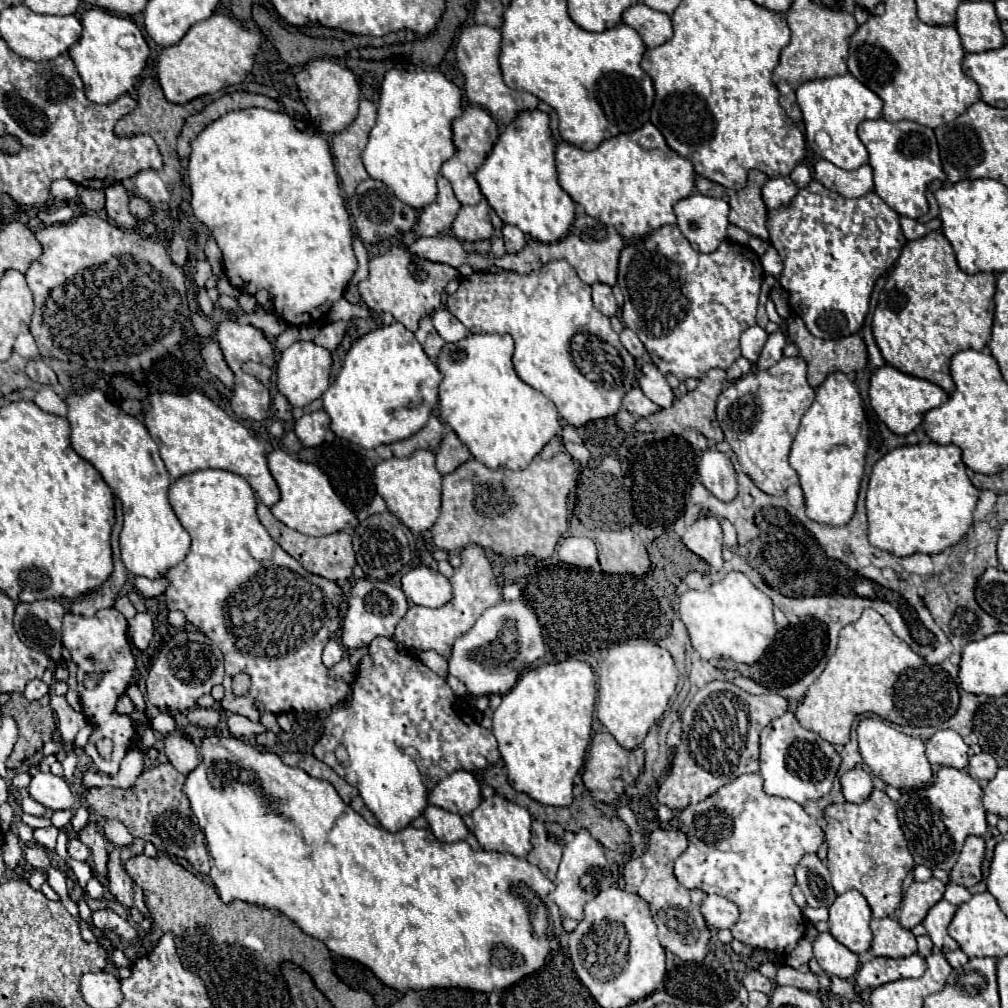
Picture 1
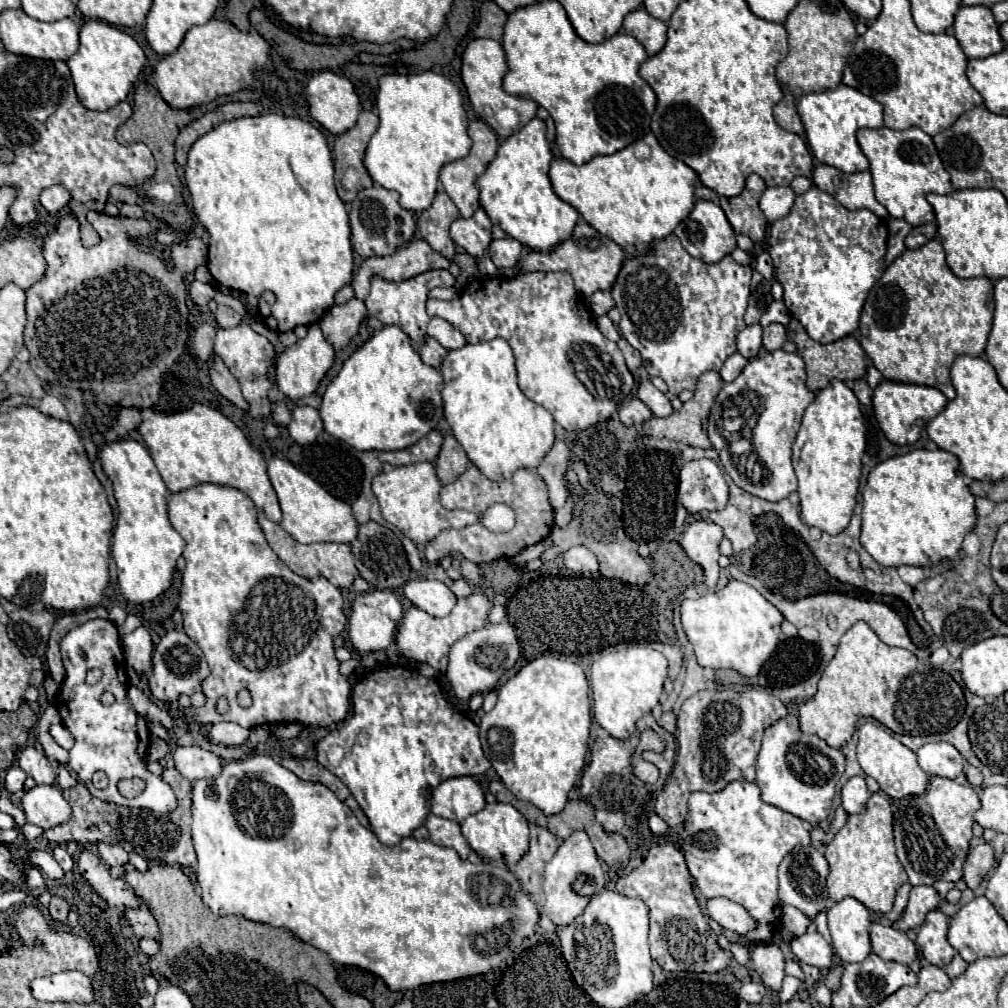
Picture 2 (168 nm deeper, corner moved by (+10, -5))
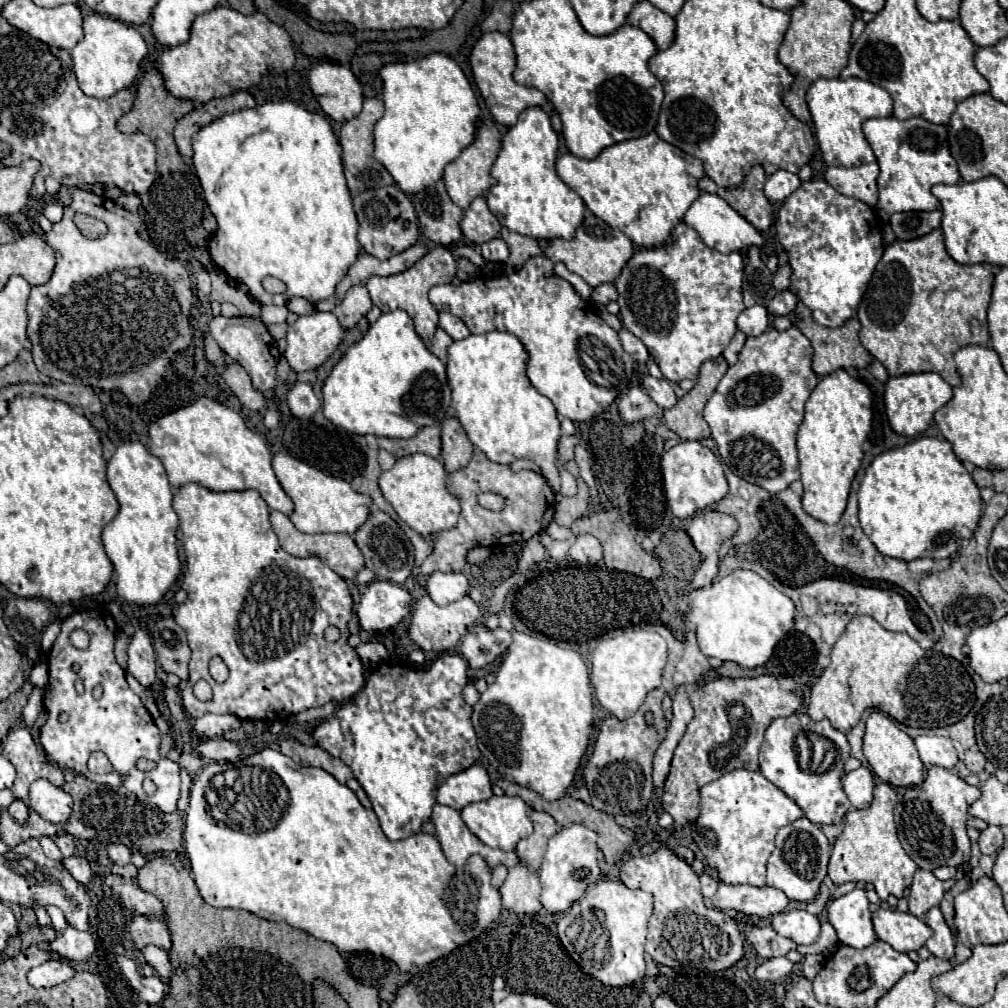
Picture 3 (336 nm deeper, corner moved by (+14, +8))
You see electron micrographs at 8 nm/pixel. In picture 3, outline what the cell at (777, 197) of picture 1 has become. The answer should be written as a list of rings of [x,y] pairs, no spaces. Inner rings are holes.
[[[778,170],[776,174],[768,176],[764,184],[764,194],[772,204],[778,204],[778,202],[784,202],[798,186],[800,186],[800,178],[796,174]]]

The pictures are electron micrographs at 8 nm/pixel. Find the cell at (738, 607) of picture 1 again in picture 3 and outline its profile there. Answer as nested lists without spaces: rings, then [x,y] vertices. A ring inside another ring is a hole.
[[[734,570],[706,588],[688,592],[686,618],[696,626],[702,654],[756,668],[770,660],[778,640],[794,626],[794,612],[792,600],[762,576],[750,570]]]

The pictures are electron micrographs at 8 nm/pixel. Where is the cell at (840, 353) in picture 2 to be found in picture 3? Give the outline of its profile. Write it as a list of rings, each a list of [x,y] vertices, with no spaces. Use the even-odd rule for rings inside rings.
[[[798,302],[796,304],[796,310],[794,310],[794,316],[796,316],[796,326],[798,330],[812,342],[812,348],[814,348],[814,356],[812,356],[812,370],[818,374],[818,376],[826,376],[838,368],[866,368],[868,364],[872,362],[872,356],[870,352],[860,344],[858,340],[858,332],[860,332],[860,322],[856,318],[850,318],[846,324],[842,324],[840,328],[824,328],[824,326],[818,326],[814,320],[812,320],[812,314],[810,310]]]

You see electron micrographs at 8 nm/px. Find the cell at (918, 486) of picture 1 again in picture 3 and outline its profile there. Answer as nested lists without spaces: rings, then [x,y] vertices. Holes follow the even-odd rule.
[[[922,436],[900,448],[886,450],[872,460],[858,490],[858,510],[860,526],[880,554],[906,562],[924,556],[940,560],[952,556],[962,540],[972,538],[982,516],[982,498],[972,476],[956,458],[952,444],[948,440]]]

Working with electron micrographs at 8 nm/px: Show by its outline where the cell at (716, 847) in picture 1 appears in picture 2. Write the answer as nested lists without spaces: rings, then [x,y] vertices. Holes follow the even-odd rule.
[[[732,781],[718,793],[692,793],[688,799],[688,819],[682,833],[682,851],[686,857],[686,865],[690,875],[696,879],[698,893],[706,899],[710,897],[728,897],[748,909],[748,913],[756,919],[756,931],[746,935],[748,941],[768,941],[772,937],[774,927],[780,921],[782,903],[778,899],[778,877],[776,869],[784,855],[792,851],[796,845],[810,843],[810,831],[806,823],[774,805],[768,805],[760,797],[760,789],[756,783],[748,781]]]

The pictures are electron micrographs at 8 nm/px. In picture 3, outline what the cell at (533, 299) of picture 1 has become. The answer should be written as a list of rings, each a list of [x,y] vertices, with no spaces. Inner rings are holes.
[[[532,256],[526,264],[508,276],[482,276],[462,284],[442,284],[434,286],[428,300],[436,310],[446,310],[458,316],[472,334],[484,334],[490,330],[510,332],[518,336],[524,350],[528,352],[526,376],[532,386],[552,400],[558,414],[570,418],[572,422],[586,422],[594,414],[608,408],[618,394],[622,394],[632,378],[634,360],[622,350],[616,330],[612,330],[590,306],[582,300],[568,282],[558,278],[554,272],[554,262],[546,256]]]

